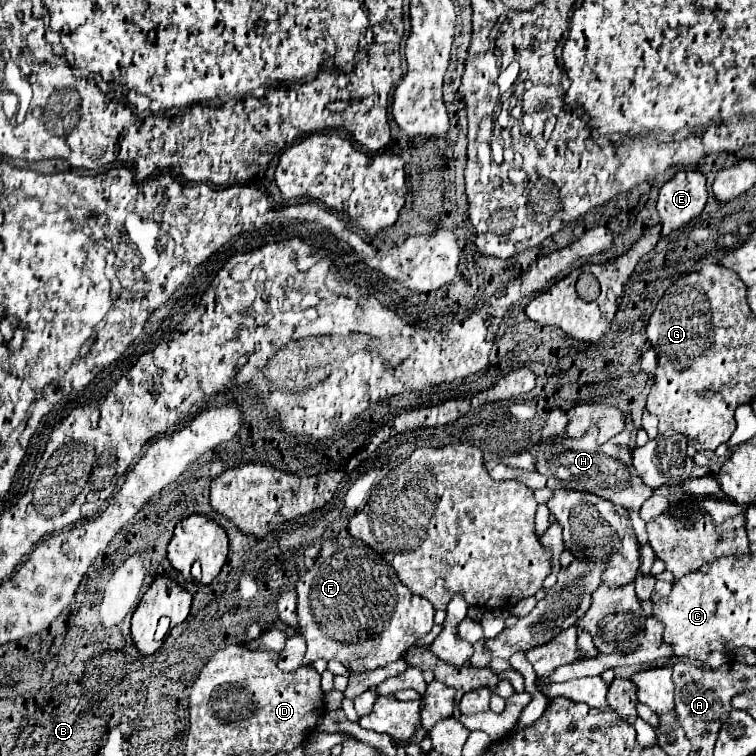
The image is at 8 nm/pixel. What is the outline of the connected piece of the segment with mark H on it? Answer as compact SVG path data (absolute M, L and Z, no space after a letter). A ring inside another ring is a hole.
M591 426L579 440L567 438L567 434L563 434L559 438L547 438L547 442L537 440L537 448L539 452L535 456L535 470L547 478L549 490L573 488L581 492L593 492L627 510L639 510L643 502L653 494L653 488L645 486L643 480L633 474L635 468L631 464L629 430L621 432L605 444L599 444L597 430Z

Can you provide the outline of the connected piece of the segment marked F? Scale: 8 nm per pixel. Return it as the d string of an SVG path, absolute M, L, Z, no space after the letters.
M349 534L321 544L313 566L297 582L297 594L299 624L307 640L303 666L323 658L339 660L357 672L371 672L399 660L407 646L433 626L431 602L403 586L381 554Z

